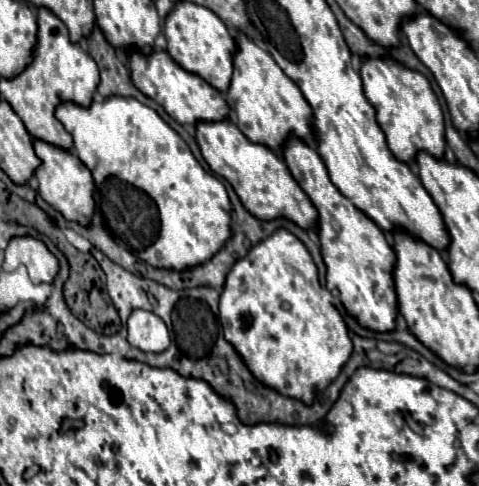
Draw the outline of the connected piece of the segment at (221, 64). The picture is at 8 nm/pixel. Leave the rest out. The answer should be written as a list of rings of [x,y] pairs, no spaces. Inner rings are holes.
[[[177,1],[169,15],[163,19],[163,35],[167,41],[167,53],[187,71],[203,77],[209,85],[219,91],[229,89],[231,73],[233,73],[233,53],[235,41],[227,29],[227,25],[207,7],[191,3],[191,1]]]

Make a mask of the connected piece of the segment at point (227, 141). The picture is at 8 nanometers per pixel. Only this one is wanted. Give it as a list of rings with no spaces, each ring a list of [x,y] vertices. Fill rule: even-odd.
[[[229,119],[197,121],[195,139],[211,171],[225,177],[233,185],[235,193],[239,195],[241,203],[251,215],[259,219],[287,217],[303,229],[313,227],[317,223],[317,209],[313,207],[311,199],[297,185],[287,165],[279,159],[279,155],[271,147],[249,141]]]

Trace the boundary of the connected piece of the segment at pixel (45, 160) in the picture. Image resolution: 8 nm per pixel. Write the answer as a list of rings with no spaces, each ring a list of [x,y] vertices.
[[[33,139],[33,147],[37,157],[41,159],[41,165],[35,169],[35,177],[39,181],[39,195],[53,207],[63,213],[69,221],[77,221],[81,225],[89,225],[91,215],[95,211],[95,201],[91,189],[91,171],[73,155],[69,149],[55,147],[51,143],[45,143],[41,139]]]

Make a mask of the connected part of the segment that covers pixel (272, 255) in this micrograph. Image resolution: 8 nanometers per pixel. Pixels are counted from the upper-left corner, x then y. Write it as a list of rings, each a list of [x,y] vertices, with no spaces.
[[[287,229],[273,231],[269,237],[253,245],[243,259],[233,263],[219,299],[219,311],[225,339],[247,361],[247,367],[255,373],[255,377],[259,377],[265,385],[271,385],[271,389],[305,403],[313,399],[315,391],[325,389],[339,375],[353,351],[347,323],[319,285],[311,253]]]

